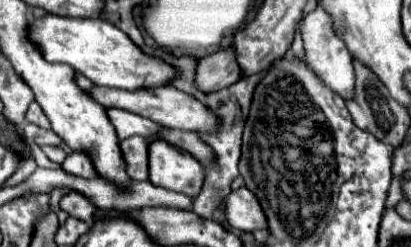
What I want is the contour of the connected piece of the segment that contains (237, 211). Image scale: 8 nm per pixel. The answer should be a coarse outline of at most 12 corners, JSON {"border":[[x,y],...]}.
{"border":[[247,187],[221,207],[239,231],[267,229],[265,213]]}

